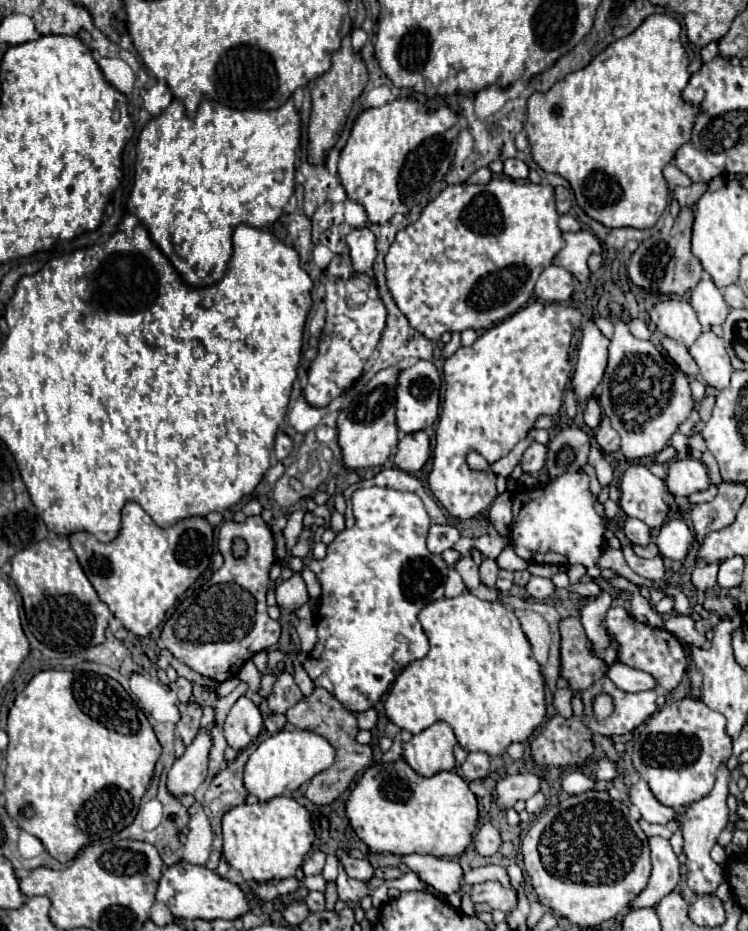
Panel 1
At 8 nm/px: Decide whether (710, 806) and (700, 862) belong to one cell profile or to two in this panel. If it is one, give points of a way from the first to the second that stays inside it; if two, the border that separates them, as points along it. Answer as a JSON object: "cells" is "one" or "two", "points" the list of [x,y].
{"cells":"one","points":[[701,834]]}

